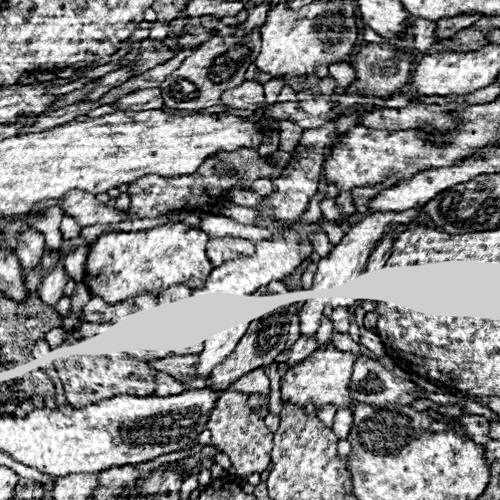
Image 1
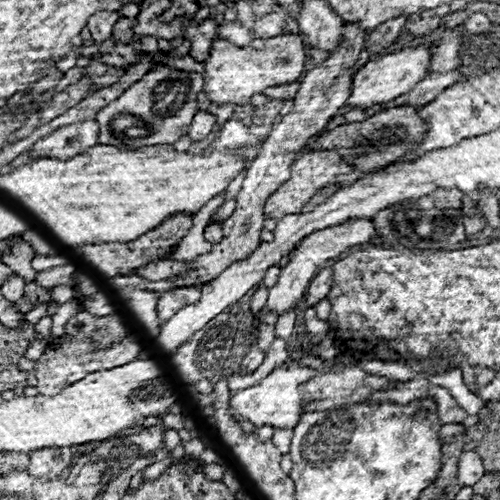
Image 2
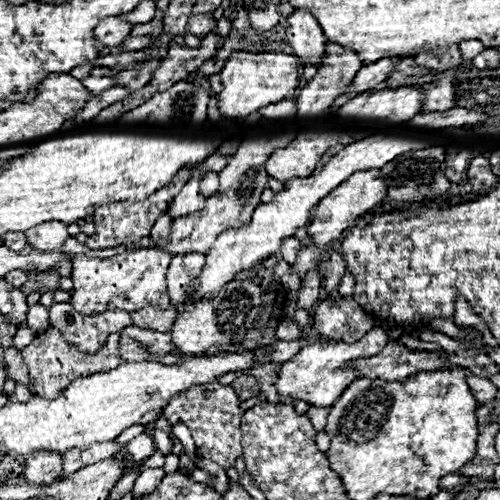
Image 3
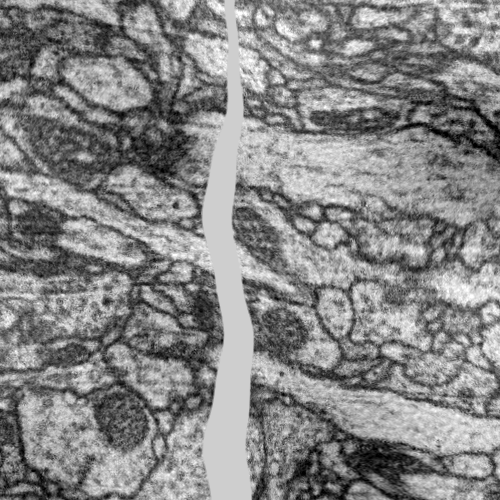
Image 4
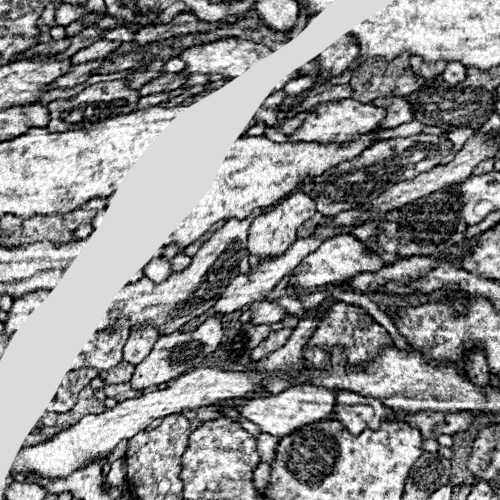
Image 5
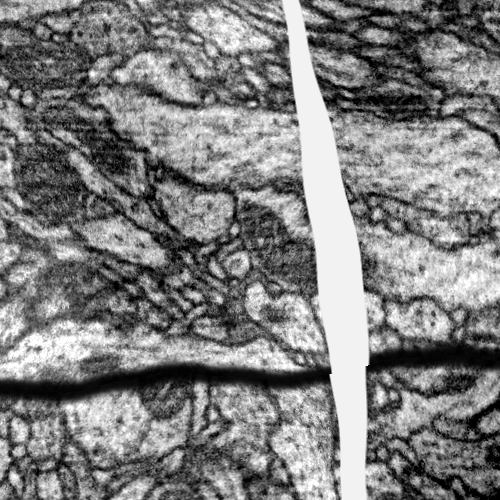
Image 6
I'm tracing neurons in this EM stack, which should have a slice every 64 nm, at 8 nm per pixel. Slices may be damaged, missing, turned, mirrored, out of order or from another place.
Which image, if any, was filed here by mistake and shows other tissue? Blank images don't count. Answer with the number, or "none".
none

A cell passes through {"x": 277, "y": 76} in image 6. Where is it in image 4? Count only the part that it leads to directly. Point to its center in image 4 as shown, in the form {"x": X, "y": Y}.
{"x": 281, "y": 97}

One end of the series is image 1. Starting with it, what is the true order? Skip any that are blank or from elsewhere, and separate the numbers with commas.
1, 2, 3, 4, 5, 6

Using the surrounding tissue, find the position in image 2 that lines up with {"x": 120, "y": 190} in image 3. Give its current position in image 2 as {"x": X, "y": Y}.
{"x": 92, "y": 230}

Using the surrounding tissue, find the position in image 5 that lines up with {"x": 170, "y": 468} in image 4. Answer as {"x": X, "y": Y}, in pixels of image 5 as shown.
{"x": 248, "y": 488}

